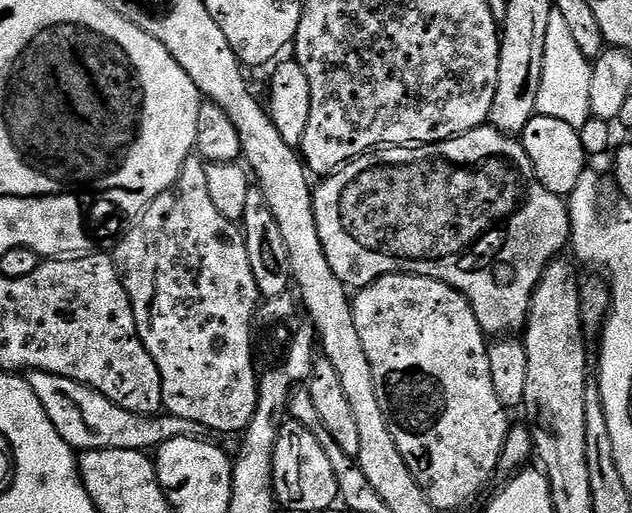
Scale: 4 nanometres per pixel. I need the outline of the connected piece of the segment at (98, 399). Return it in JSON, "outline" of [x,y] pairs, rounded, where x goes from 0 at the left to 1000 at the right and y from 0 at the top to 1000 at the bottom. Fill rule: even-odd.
{"outline":[[[44,725],[41,739],[47,760],[60,768],[60,784],[66,784],[66,799],[73,799],[73,815],[85,823],[85,838],[98,846],[98,854],[116,877],[128,883],[141,877],[245,877],[264,858],[275,854],[312,854],[324,848],[324,834],[313,823],[301,823],[294,815],[282,815],[264,807],[226,811],[206,799],[193,799],[190,788],[174,784],[155,760],[134,749],[117,745],[111,737],[98,737],[78,725]]]}

